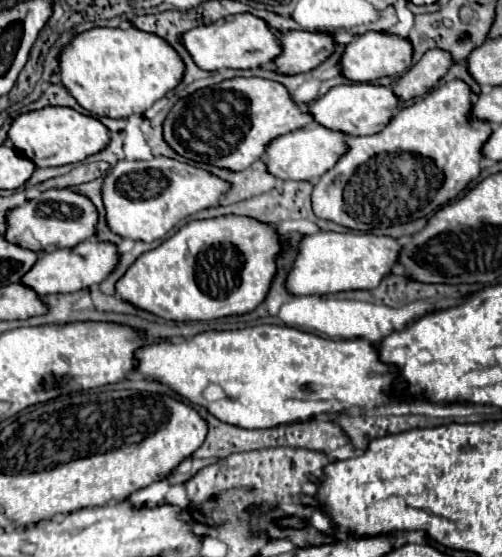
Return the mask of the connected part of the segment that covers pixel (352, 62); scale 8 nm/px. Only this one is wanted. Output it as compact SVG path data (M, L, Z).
M367 31L363 35L357 35L343 51L343 55L339 57L339 65L341 65L341 73L353 81L353 83L369 83L375 81L379 77L387 77L387 75L401 75L403 71L407 71L411 67L411 57L413 57L413 47L407 39L399 39L387 33L375 33L375 31Z

